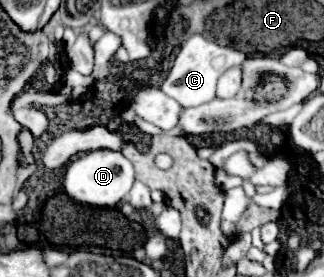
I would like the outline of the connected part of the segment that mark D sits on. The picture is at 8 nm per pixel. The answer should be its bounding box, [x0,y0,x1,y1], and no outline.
[62,150,134,208]

